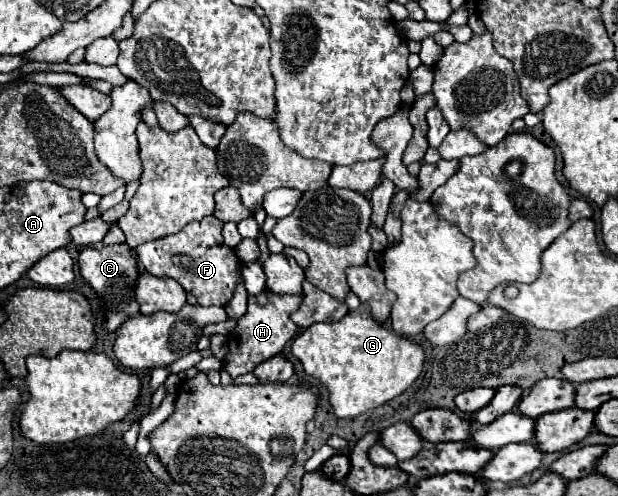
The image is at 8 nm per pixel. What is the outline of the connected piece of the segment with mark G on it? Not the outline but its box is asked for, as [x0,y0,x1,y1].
[291,304,425,418]

